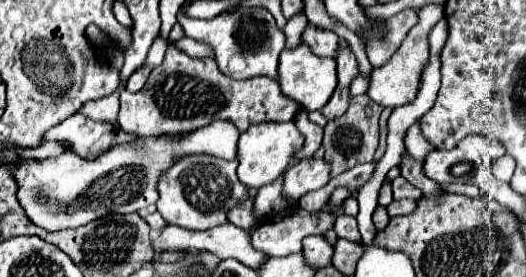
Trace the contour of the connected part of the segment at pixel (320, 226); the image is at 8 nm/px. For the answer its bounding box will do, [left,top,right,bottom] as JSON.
[251,207,337,257]

